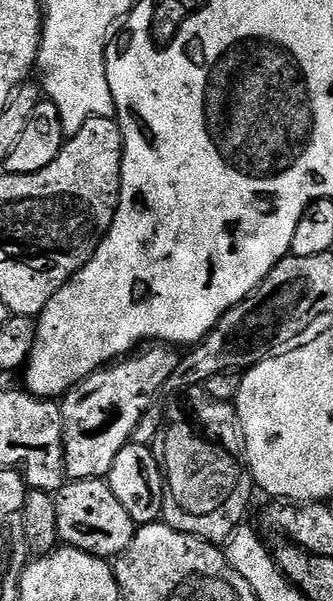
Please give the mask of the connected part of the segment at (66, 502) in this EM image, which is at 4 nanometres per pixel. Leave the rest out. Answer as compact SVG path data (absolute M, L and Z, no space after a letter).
M107 479L72 480L55 493L55 497L61 545L105 558L120 557L130 546L138 525L126 514L122 502L114 498L114 490L110 490Z

